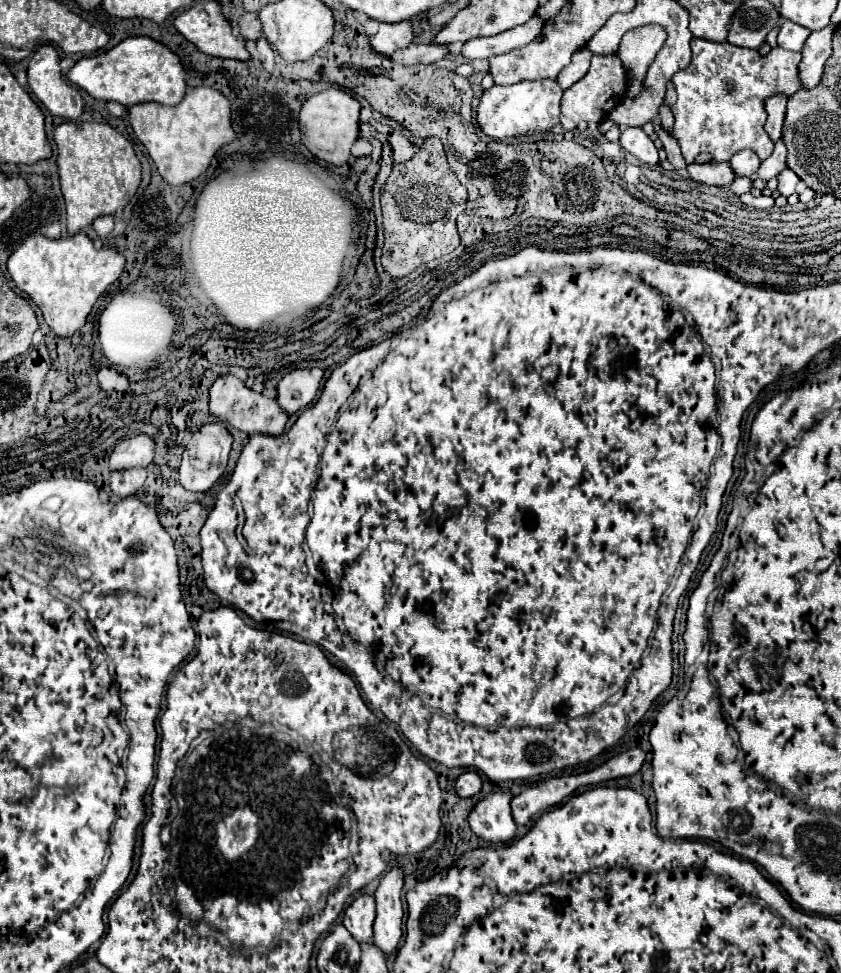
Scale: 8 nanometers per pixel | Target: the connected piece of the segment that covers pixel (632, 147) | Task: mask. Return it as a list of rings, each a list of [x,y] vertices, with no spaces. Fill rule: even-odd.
[[[638,126],[624,128],[620,136],[620,144],[624,150],[628,150],[632,156],[636,156],[640,162],[656,166],[658,164],[658,148],[654,140]]]

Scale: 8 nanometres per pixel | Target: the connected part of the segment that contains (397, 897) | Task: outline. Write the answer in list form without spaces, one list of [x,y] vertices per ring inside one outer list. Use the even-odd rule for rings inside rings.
[[[392,868],[380,880],[376,890],[376,920],[374,920],[374,944],[390,956],[398,950],[402,940],[402,884],[404,876],[400,868]]]

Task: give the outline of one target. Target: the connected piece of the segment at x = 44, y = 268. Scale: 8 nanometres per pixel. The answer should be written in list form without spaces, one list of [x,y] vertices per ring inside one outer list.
[[[84,232],[58,240],[32,234],[8,260],[8,272],[14,284],[36,302],[46,324],[58,336],[72,336],[84,328],[92,306],[104,294],[104,290],[122,276],[124,266],[126,258],[120,252],[114,248],[98,250]]]

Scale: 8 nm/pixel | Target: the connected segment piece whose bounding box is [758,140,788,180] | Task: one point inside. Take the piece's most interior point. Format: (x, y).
(776, 163)

